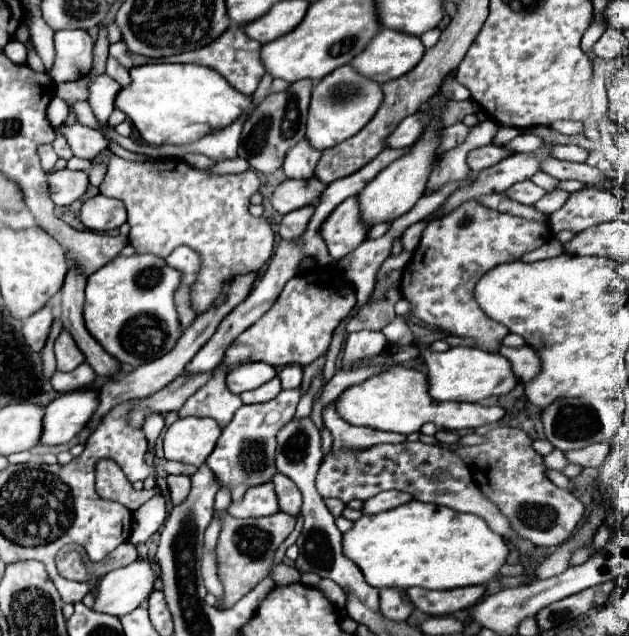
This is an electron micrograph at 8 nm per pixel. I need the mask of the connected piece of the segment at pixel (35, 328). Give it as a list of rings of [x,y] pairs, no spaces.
[[[45,305],[43,309],[39,309],[39,311],[33,313],[29,319],[23,321],[25,345],[29,345],[31,351],[39,353],[39,351],[43,349],[51,323],[53,323],[53,311],[51,311],[49,305]]]

